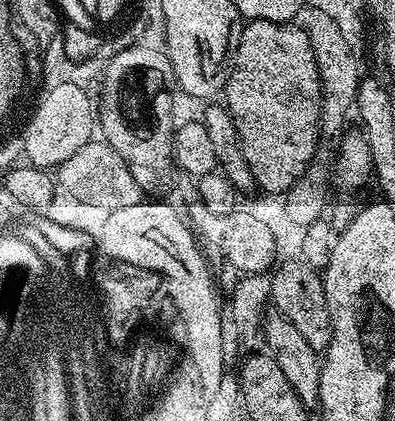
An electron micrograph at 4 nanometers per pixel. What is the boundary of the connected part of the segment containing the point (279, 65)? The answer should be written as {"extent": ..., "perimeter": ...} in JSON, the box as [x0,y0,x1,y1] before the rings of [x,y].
{"extent":[223,20,323,193],"perimeter":[[[266,20],[248,21],[240,29],[239,39],[231,52],[231,67],[223,89],[223,103],[235,122],[235,130],[239,130],[237,141],[241,144],[243,158],[247,158],[254,185],[265,192],[286,193],[307,170],[312,155],[319,151],[317,143],[323,140],[321,83],[308,31],[302,25],[300,28],[297,22],[280,24]]]}

